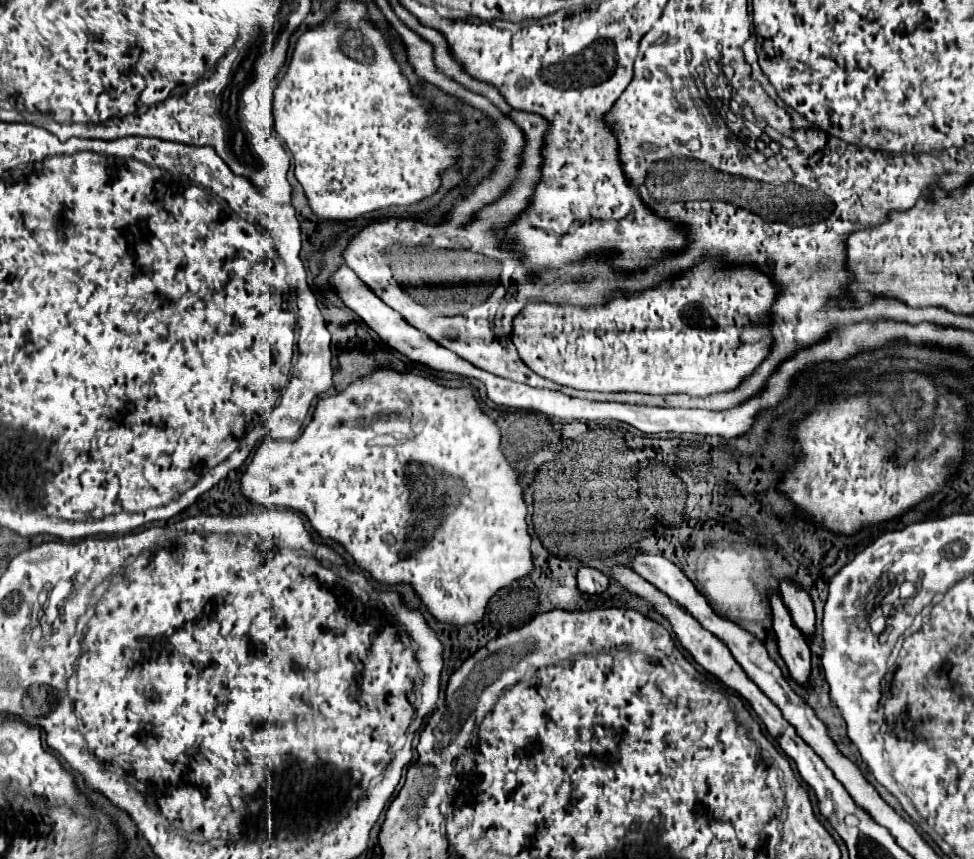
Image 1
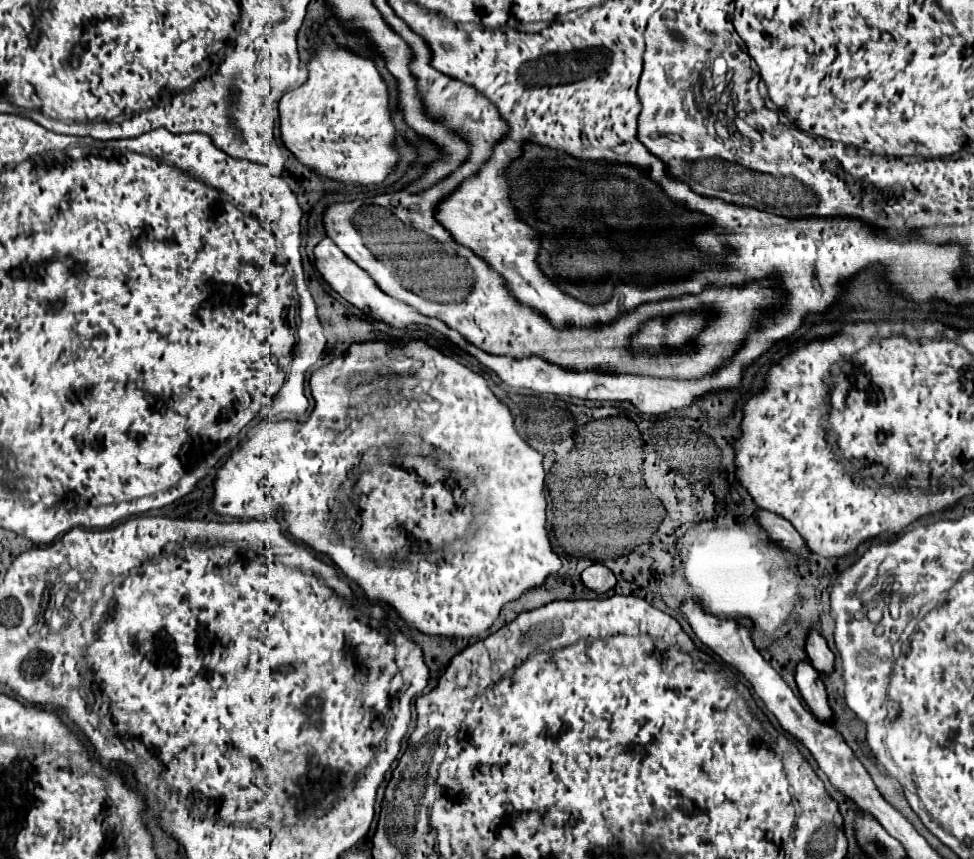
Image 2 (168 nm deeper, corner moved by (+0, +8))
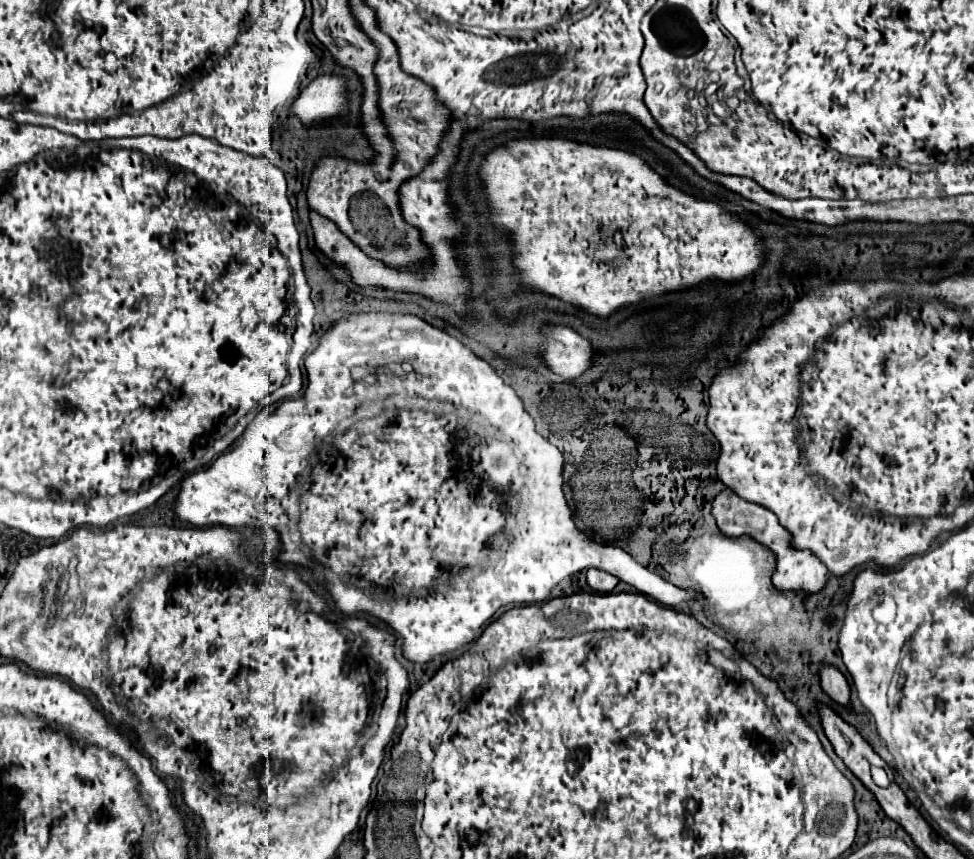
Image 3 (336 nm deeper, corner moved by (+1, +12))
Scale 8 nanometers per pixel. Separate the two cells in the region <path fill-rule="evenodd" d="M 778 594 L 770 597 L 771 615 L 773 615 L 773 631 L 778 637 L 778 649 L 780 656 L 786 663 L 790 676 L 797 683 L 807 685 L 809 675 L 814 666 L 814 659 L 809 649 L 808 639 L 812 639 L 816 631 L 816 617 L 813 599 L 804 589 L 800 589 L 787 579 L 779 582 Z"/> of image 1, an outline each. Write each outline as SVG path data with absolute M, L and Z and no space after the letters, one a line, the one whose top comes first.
M781 579L779 582L778 594L784 601L784 606L791 614L794 626L802 631L803 636L812 639L816 631L816 617L813 599L804 589L800 589L787 579Z
M781 595L771 596L769 605L771 605L771 615L773 615L773 631L778 637L779 654L786 663L793 680L807 685L814 666L809 641L803 636L802 631L794 626L794 621L785 608Z

